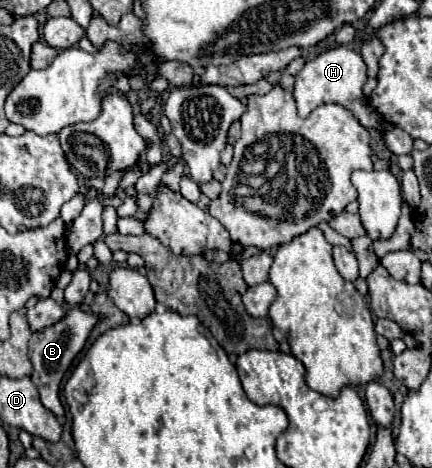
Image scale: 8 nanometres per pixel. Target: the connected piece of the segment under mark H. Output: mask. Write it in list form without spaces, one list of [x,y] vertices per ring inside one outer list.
[[[335,47],[329,51],[323,51],[317,55],[317,59],[307,61],[305,67],[297,73],[295,77],[295,87],[293,87],[293,97],[297,103],[297,113],[299,117],[307,117],[315,107],[323,103],[339,103],[347,107],[363,127],[377,127],[381,119],[369,119],[369,109],[367,101],[363,97],[363,83],[367,81],[367,65],[363,63],[361,55],[355,53],[349,47]]]

